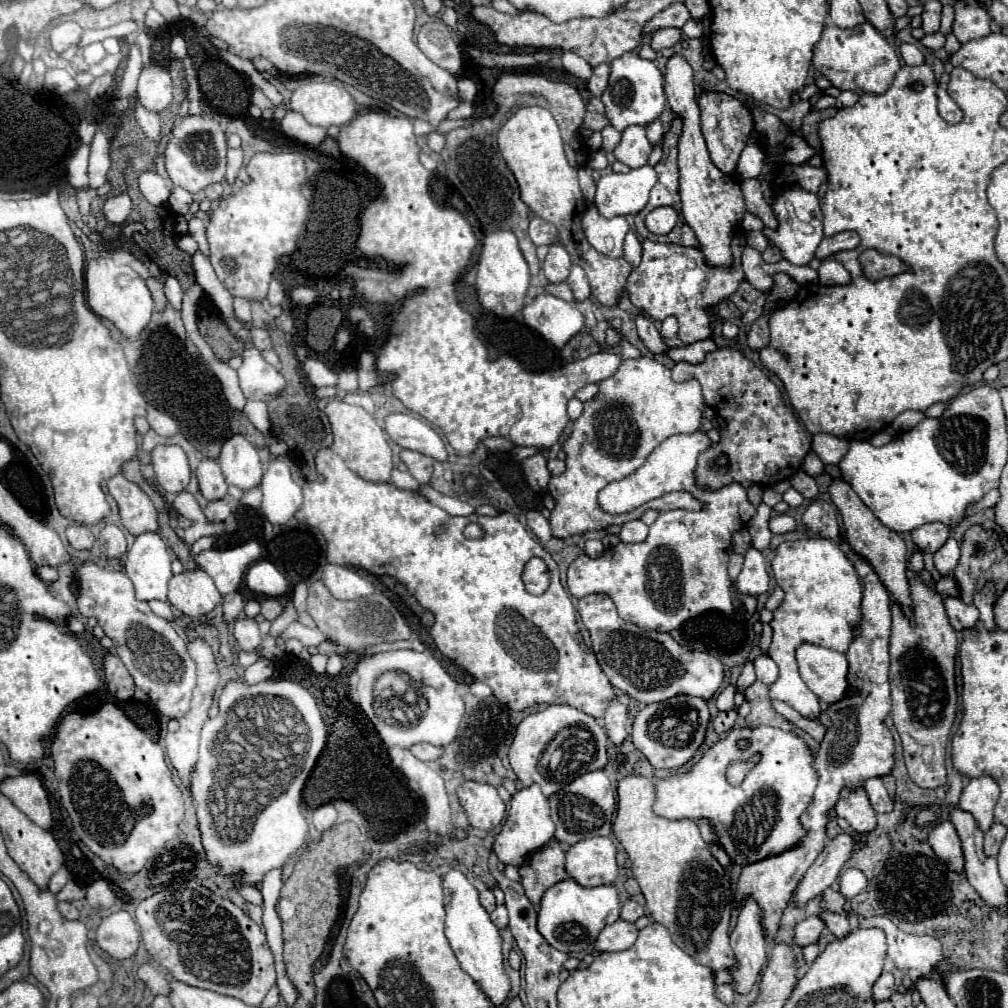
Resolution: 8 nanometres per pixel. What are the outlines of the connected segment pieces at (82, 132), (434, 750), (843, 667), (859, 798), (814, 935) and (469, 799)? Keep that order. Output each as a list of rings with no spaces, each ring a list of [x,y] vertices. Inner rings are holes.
[[[87,119],[81,121],[81,125],[79,125],[79,137],[81,137],[83,143],[91,143],[95,131],[97,131],[97,125],[93,121],[87,121]]]
[[[415,743],[415,745],[409,747],[409,751],[421,761],[435,761],[437,757],[441,757],[443,747],[435,747],[435,745],[429,745],[429,743]]]
[[[801,643],[795,651],[799,673],[807,687],[825,703],[839,701],[847,691],[847,659],[833,649]]]
[[[845,789],[841,793],[841,799],[839,799],[835,811],[837,811],[837,817],[843,817],[849,821],[849,825],[855,833],[861,833],[861,835],[871,833],[877,827],[875,811],[863,789],[855,789],[855,791]]]
[[[807,917],[805,921],[797,923],[795,925],[795,935],[793,935],[795,945],[805,947],[805,945],[811,945],[811,943],[817,943],[823,927],[825,925],[823,925],[823,921],[819,917]]]
[[[465,781],[457,787],[457,797],[467,813],[469,825],[475,829],[489,831],[505,817],[505,803],[501,801],[497,787],[489,783]]]

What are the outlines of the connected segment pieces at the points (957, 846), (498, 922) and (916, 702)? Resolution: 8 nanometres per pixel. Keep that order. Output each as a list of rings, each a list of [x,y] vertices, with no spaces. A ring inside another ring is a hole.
[[[941,821],[937,823],[931,831],[929,831],[929,845],[933,847],[935,855],[947,863],[949,869],[953,869],[955,873],[963,871],[965,859],[963,859],[963,849],[961,849],[961,841],[959,835],[953,827],[951,821]]]
[[[499,905],[499,907],[491,913],[491,921],[495,923],[495,927],[497,927],[499,931],[503,931],[503,929],[507,927],[507,909],[505,909],[505,905]]]
[[[919,575],[911,577],[909,579],[909,587],[911,587],[911,595],[913,595],[913,605],[915,605],[915,625],[911,625],[911,619],[901,611],[901,605],[899,603],[891,603],[891,615],[893,615],[893,623],[891,623],[891,645],[889,645],[889,655],[891,655],[891,671],[889,671],[889,681],[891,681],[891,699],[893,699],[893,711],[891,711],[891,717],[895,721],[895,727],[899,731],[899,737],[901,737],[901,743],[903,743],[903,755],[905,755],[905,765],[907,765],[907,771],[909,771],[909,777],[919,785],[919,787],[941,787],[945,783],[945,775],[935,775],[933,771],[933,763],[941,761],[943,755],[945,755],[945,745],[949,741],[949,735],[951,735],[951,727],[953,727],[953,721],[955,721],[955,713],[957,713],[957,687],[955,687],[955,655],[957,655],[957,635],[949,623],[949,617],[945,613],[945,607],[943,607],[943,595],[935,591],[933,585],[927,585]],[[923,719],[929,719],[931,725],[923,725]],[[925,747],[935,747],[933,755],[935,755],[935,761],[931,765],[927,765],[923,761],[923,749]]]

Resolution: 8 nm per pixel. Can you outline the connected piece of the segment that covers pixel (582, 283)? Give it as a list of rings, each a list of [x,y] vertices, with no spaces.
[[[573,265],[571,267],[571,275],[569,275],[567,283],[571,285],[571,289],[575,293],[575,301],[583,301],[583,299],[587,299],[591,295],[591,289],[589,289],[589,283],[587,283],[587,277],[585,277],[585,271],[579,265]]]

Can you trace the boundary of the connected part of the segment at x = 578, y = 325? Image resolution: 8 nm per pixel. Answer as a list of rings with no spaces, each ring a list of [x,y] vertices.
[[[539,295],[525,305],[523,319],[557,349],[565,347],[567,341],[585,327],[585,317],[577,311],[577,307],[553,295]]]

